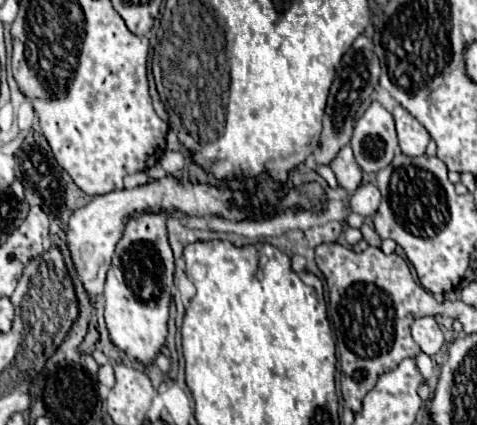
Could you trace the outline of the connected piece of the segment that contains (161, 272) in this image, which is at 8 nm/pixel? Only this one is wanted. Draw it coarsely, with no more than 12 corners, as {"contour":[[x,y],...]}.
{"contour":[[165,214],[127,220],[105,282],[111,342],[149,364],[167,338]]}

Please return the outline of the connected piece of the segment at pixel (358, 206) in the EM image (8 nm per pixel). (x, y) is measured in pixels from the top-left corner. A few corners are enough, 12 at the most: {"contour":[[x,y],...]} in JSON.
{"contour":[[363,184],[349,200],[351,210],[375,216],[381,192]]}

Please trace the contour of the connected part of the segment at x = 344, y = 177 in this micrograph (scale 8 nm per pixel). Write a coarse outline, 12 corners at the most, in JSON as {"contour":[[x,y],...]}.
{"contour":[[351,146],[331,162],[341,188],[355,192],[363,184],[363,170]]}

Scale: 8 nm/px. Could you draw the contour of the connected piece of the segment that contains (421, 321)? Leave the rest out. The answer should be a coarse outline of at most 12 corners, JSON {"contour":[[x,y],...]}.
{"contour":[[433,316],[411,324],[413,340],[435,356],[445,338]]}

